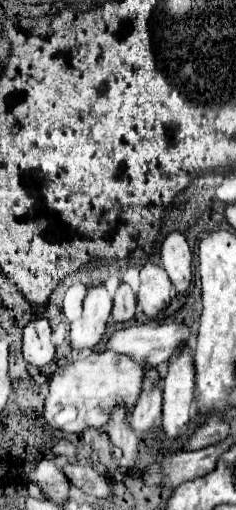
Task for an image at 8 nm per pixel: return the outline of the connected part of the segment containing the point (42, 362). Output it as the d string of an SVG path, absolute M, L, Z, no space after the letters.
M36 318L24 328L22 354L24 360L36 368L42 368L54 360L54 346L50 342L50 324L46 318Z

